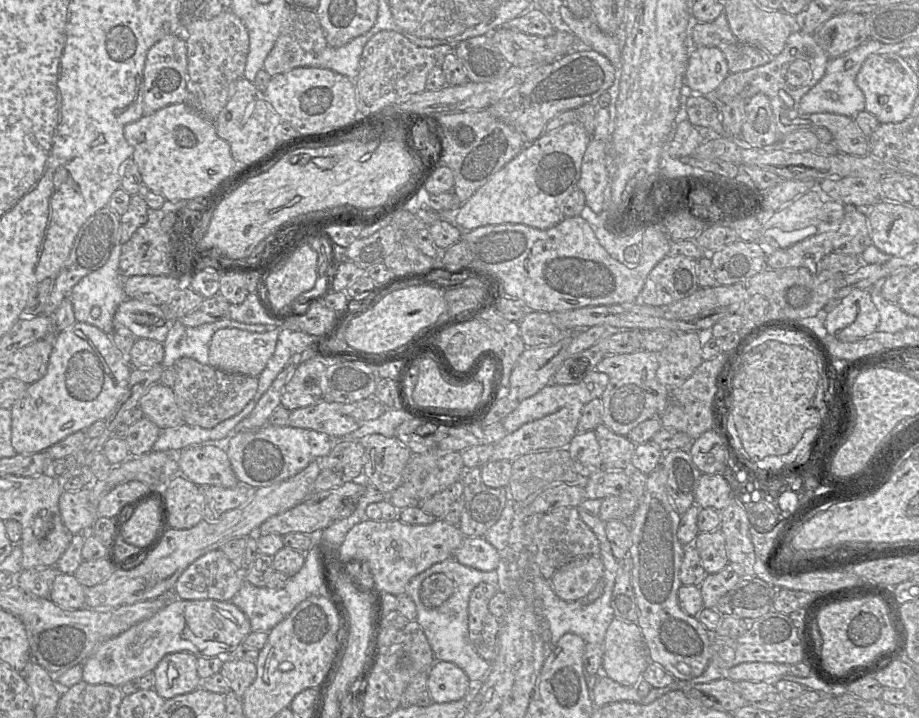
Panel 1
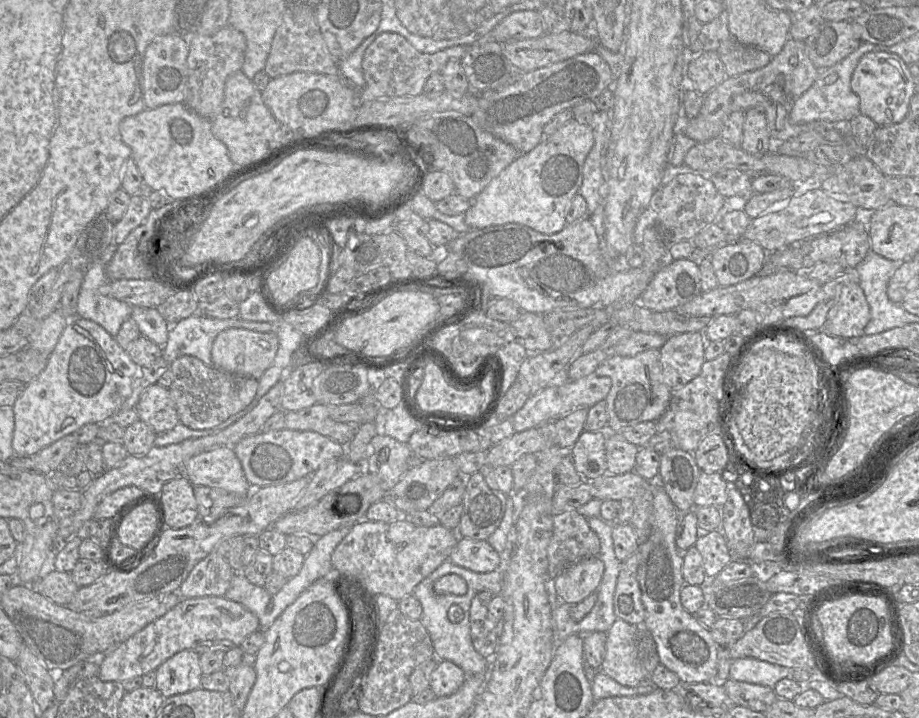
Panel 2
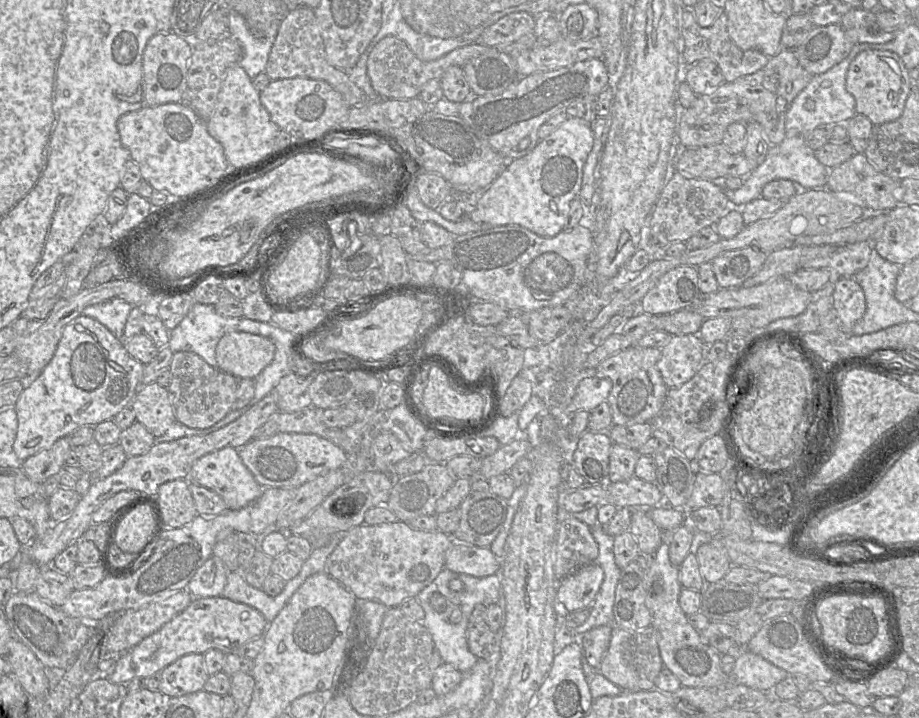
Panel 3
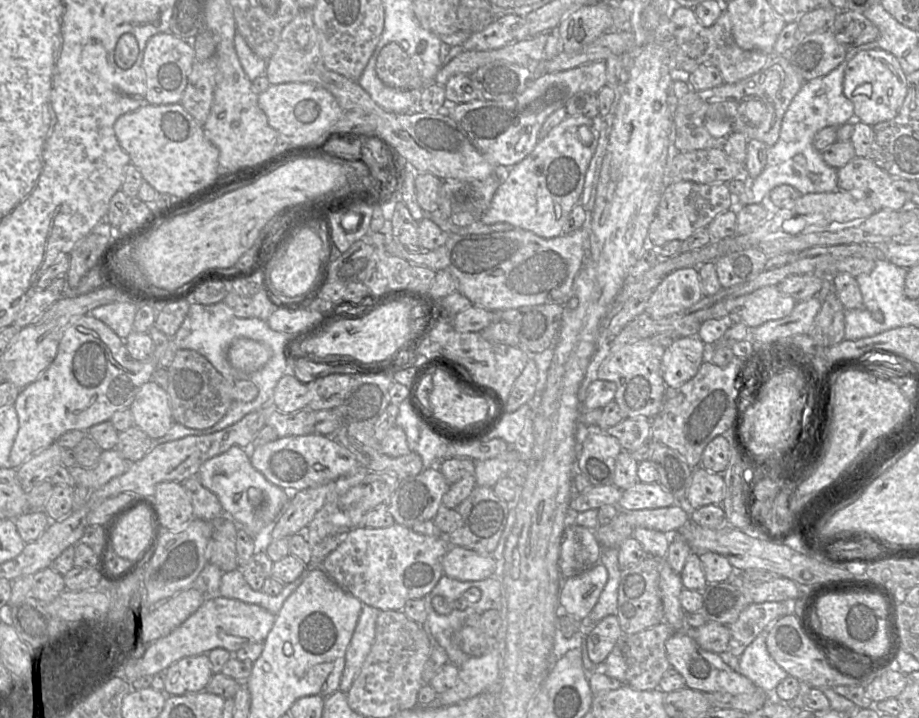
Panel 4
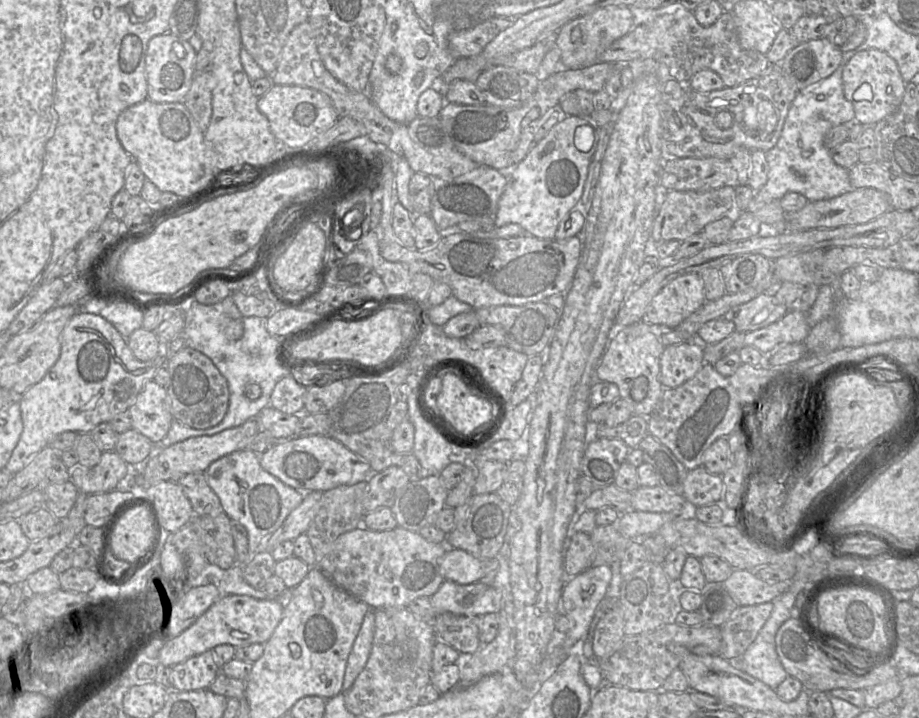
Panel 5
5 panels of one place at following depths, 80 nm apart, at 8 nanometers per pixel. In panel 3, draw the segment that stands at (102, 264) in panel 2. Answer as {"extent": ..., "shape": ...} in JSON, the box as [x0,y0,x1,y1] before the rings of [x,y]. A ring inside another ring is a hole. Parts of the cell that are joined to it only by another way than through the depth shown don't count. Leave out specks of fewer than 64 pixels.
{"extent":[82,301,132,339],"shape":[[[107,301],[86,307],[82,315],[96,319],[118,339],[122,339],[124,327],[132,306],[125,301]]]}

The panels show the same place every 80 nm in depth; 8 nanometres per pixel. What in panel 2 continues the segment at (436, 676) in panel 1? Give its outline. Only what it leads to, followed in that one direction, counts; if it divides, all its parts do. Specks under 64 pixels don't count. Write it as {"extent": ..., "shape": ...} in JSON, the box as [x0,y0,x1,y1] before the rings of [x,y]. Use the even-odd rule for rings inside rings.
{"extent":[429,660,466,698],"shape":[[[439,660],[430,676],[429,688],[436,698],[446,697],[457,692],[464,684],[466,673],[448,660]]]}

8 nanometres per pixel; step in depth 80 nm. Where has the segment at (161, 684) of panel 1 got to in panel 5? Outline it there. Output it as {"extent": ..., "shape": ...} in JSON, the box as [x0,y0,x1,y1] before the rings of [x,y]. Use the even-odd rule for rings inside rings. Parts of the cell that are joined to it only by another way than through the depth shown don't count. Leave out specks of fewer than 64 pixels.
{"extent":[170,650,221,691],"shape":[[[213,650],[193,656],[172,666],[170,675],[171,690],[194,691],[208,689],[221,669],[214,661]]]}

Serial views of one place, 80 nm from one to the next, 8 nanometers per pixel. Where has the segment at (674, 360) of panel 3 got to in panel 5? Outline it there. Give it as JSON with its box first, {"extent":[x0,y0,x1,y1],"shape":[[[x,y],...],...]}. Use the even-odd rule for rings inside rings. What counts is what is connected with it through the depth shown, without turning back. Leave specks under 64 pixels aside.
{"extent":[659,340,703,389],"shape":[[[698,340],[688,341],[664,348],[660,357],[659,382],[665,389],[676,388],[692,377],[703,366],[703,344]]]}

